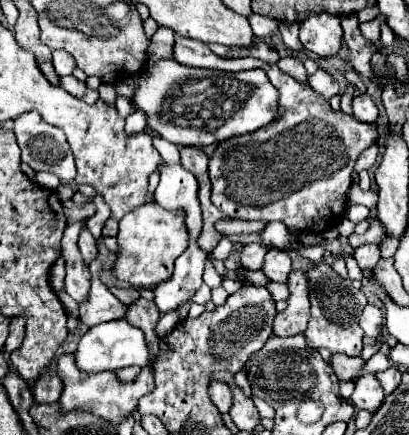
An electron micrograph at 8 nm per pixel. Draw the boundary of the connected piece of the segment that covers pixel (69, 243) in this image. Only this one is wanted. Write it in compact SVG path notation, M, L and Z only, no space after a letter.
M84 221L66 227L62 237L62 259L66 261L66 291L72 299L82 303L90 289L90 271L82 261L78 249L78 235L82 233Z

